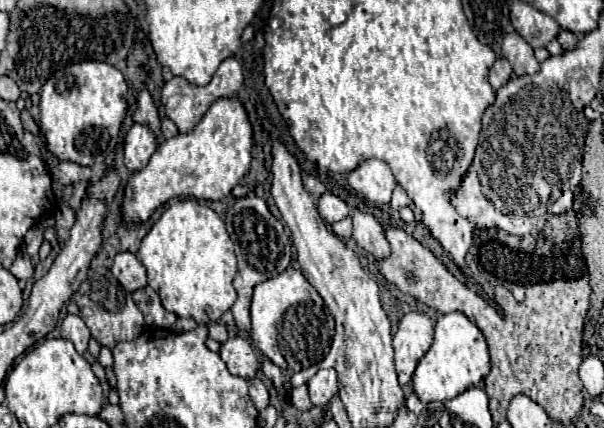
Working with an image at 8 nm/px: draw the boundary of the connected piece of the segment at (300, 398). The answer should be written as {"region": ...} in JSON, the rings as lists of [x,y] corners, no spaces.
{"region":[[[302,384],[302,386],[294,388],[294,390],[292,390],[292,396],[290,396],[290,402],[292,402],[300,412],[310,410],[310,408],[312,408],[312,402],[310,402],[310,398],[308,398],[308,386]]]}

